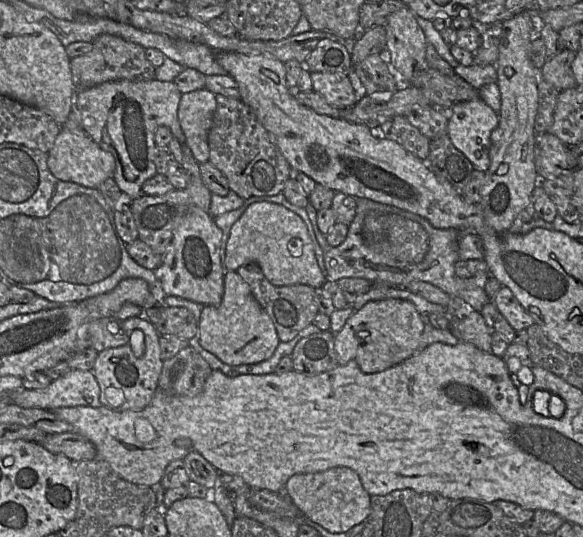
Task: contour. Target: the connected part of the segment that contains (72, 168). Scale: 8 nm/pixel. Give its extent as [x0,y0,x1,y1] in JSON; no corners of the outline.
[47,128,115,188]

